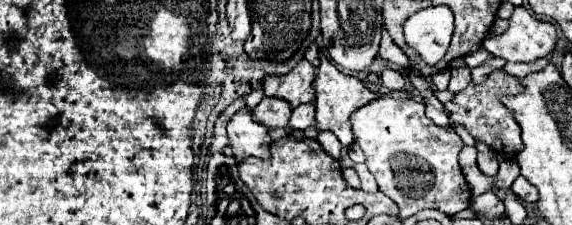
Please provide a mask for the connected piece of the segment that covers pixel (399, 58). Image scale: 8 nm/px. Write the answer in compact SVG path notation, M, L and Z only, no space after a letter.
M382 27L382 41L380 41L380 51L378 51L378 55L380 55L382 59L386 59L386 61L398 65L400 69L410 67L408 55L404 55L404 53L394 45L394 41L390 39L390 35L388 35L388 31L386 31L384 27Z

